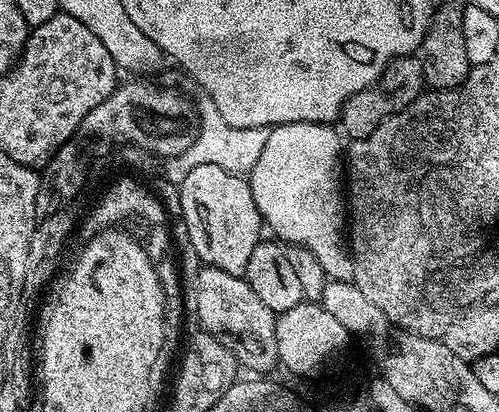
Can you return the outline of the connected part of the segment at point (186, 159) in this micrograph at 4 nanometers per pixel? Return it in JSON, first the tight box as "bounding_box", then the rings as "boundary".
{"bounding_box":[164,96,267,187],"boundary":[[[200,96],[200,101],[196,102],[197,124],[199,126],[198,134],[195,136],[193,143],[181,153],[181,155],[171,156],[164,160],[165,177],[177,187],[184,181],[186,175],[193,167],[210,163],[213,166],[222,167],[230,174],[244,176],[248,174],[254,163],[257,163],[257,157],[261,155],[261,150],[265,145],[267,138],[266,130],[261,128],[243,128],[233,127],[232,124],[225,123],[221,118],[221,113],[217,111],[213,101],[207,96]]]}

